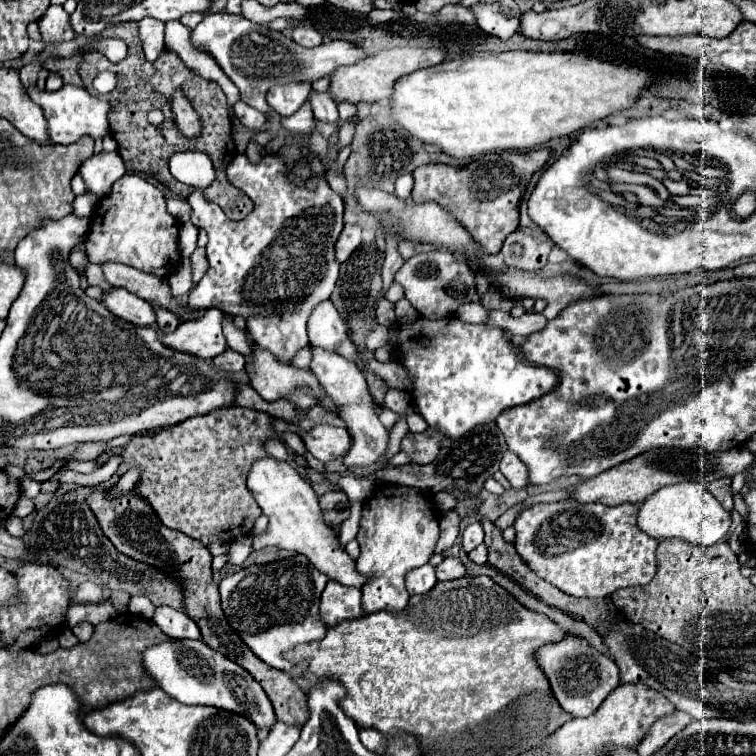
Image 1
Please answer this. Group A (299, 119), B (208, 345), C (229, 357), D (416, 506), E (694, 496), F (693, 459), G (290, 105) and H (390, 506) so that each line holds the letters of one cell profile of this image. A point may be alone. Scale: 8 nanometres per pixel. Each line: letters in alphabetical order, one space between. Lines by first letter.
A
B
C
D H
E
F
G

